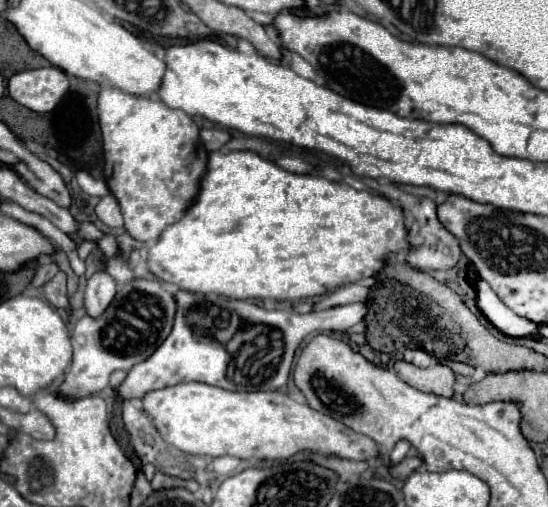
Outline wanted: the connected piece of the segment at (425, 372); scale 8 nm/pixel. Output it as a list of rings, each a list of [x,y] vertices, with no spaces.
[[[398,360],[398,362],[394,362],[394,372],[398,374],[400,380],[404,380],[406,384],[414,386],[420,392],[452,396],[454,372],[444,364],[436,364],[432,368],[418,368],[410,362]]]

